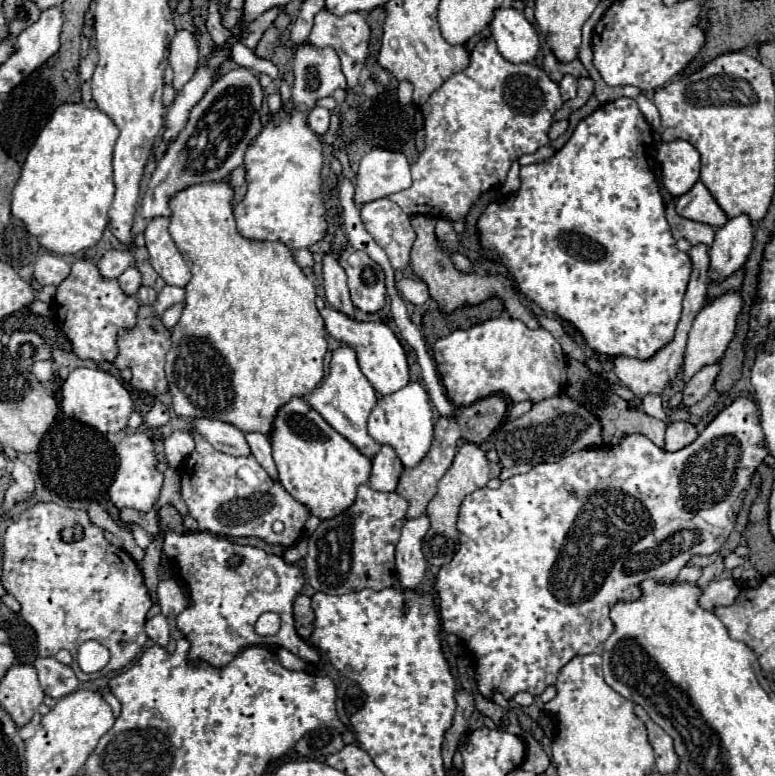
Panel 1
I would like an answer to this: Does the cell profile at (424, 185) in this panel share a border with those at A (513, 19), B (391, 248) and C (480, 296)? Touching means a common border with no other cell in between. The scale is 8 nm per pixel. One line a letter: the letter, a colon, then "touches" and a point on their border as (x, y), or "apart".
A: touches (502, 55)
B: touches (399, 206)
C: touches (424, 215)

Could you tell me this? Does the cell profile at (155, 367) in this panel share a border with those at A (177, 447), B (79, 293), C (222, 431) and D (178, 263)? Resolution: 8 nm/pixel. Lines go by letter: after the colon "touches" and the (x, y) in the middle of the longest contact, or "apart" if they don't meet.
A: apart
B: touches (125, 328)
C: apart
D: touches (174, 285)

